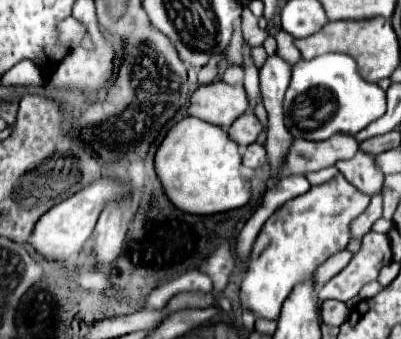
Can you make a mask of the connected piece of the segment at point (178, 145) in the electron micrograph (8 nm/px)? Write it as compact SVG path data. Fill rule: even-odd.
M186 116L176 122L154 154L154 170L168 200L182 212L208 216L244 206L250 188L240 176L240 146L230 140L226 130L200 118Z

